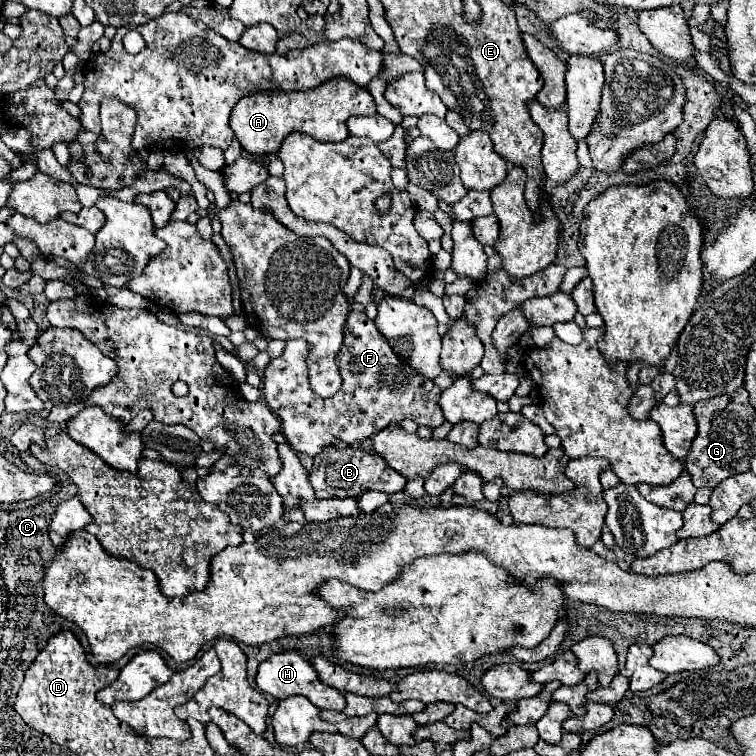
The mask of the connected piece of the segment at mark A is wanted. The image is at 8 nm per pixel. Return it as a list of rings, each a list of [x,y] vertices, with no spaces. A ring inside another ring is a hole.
[[[332,79],[320,87],[310,91],[260,91],[256,95],[242,97],[230,117],[230,127],[240,141],[242,149],[252,155],[268,155],[278,153],[286,135],[300,131],[306,135],[314,135],[318,141],[344,141],[350,133],[346,127],[348,117],[352,115],[374,115],[376,103],[372,95],[354,85],[348,79]]]

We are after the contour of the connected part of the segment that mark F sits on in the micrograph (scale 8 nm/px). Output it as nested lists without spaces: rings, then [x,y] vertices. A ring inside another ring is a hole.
[[[352,311],[344,323],[344,343],[336,355],[342,387],[330,399],[322,399],[310,391],[300,377],[300,353],[290,355],[290,347],[300,347],[300,341],[286,341],[284,353],[272,359],[264,369],[262,385],[266,405],[282,421],[280,431],[286,437],[286,443],[298,453],[316,457],[320,449],[332,445],[336,437],[354,445],[402,419],[412,419],[424,427],[440,427],[444,423],[438,405],[440,389],[432,381],[424,381],[424,377],[414,377],[412,369],[396,359],[388,341],[384,341],[374,321],[364,313]]]

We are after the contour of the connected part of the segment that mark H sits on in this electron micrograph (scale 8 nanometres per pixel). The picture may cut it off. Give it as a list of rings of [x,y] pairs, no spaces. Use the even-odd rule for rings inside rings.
[[[284,651],[284,653],[276,653],[272,655],[268,661],[264,661],[258,667],[258,675],[256,675],[256,687],[262,693],[272,693],[274,699],[286,699],[290,695],[302,695],[306,699],[310,699],[318,709],[330,709],[330,711],[342,711],[346,707],[346,699],[344,693],[340,693],[338,689],[332,689],[328,685],[324,685],[314,667],[298,653],[298,651]]]

